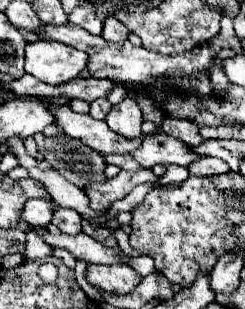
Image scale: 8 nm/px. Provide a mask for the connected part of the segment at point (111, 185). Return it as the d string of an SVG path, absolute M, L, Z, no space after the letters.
M142 169L136 173L120 171L114 179L92 185L86 193L90 195L90 205L94 211L104 213L114 201L124 199L136 185L140 183L158 183L158 177L150 169Z

